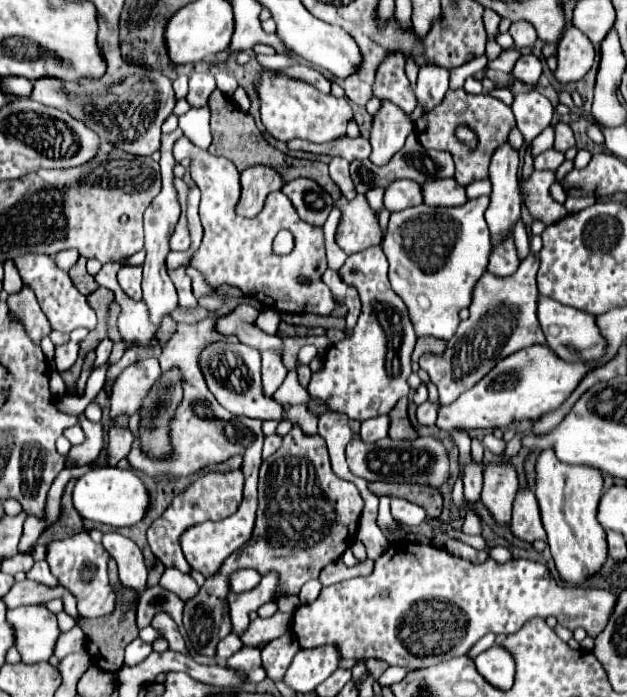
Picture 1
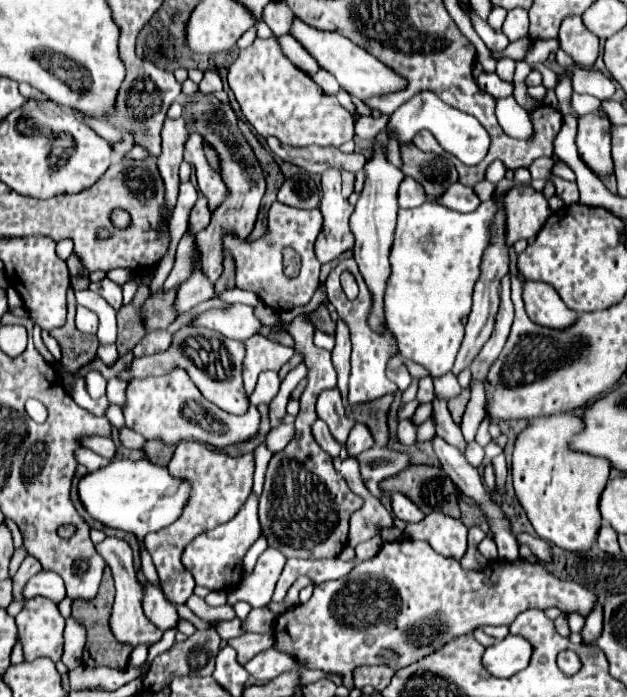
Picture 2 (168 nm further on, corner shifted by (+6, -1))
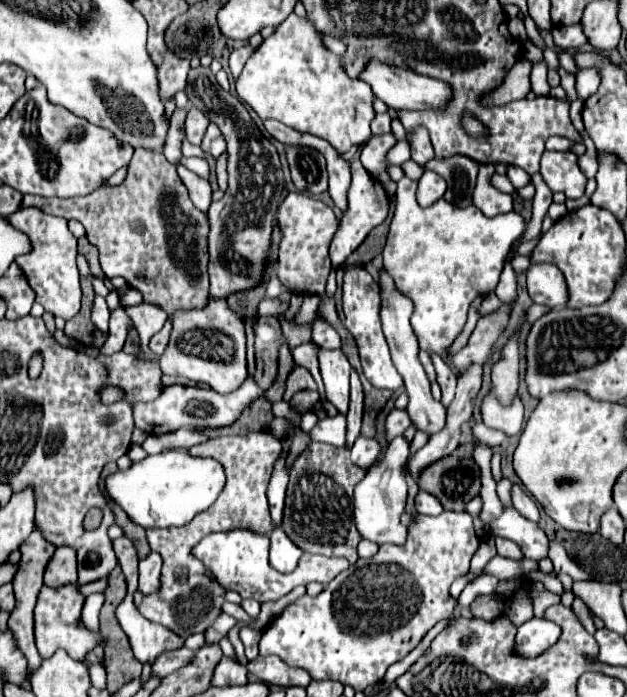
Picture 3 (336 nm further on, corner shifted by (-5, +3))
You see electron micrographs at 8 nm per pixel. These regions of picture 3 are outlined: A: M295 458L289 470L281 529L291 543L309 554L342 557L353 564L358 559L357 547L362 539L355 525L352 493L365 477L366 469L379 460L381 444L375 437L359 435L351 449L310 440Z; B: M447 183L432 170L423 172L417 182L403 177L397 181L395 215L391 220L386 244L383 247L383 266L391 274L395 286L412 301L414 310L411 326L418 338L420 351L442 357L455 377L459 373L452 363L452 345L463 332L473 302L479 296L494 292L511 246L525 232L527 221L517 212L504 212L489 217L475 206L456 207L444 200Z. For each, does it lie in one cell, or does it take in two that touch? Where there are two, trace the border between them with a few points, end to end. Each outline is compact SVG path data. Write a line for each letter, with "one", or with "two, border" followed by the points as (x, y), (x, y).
A: two, border (350, 449), (350, 460), (365, 469)
B: two, border (418, 183), (416, 185), (415, 199), (421, 206), (431, 205), (437, 199), (443, 197)

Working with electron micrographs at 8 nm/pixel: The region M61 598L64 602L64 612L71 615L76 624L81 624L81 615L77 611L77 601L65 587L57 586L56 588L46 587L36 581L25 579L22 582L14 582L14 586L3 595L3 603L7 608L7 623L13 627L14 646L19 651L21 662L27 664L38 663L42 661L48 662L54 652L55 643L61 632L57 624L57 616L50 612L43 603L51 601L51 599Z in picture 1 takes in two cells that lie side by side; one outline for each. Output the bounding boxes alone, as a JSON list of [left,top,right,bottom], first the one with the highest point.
[[3,579,81,624],[6,604,61,662]]

